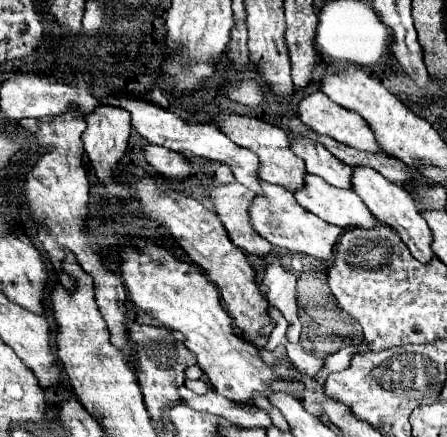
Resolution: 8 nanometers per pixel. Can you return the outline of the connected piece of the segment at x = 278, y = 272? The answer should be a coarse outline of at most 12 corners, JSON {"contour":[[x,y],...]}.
{"contour":[[281,258],[265,266],[263,288],[285,316],[287,340],[299,344],[295,282]]}

